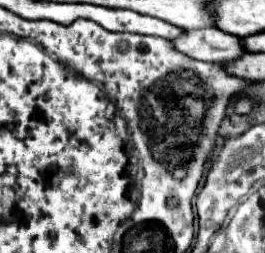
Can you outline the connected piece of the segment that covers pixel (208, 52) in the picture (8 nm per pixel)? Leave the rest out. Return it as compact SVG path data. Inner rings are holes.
M217 28L185 30L179 38L173 40L173 46L185 56L203 62L227 62L243 54L239 38L229 36Z

